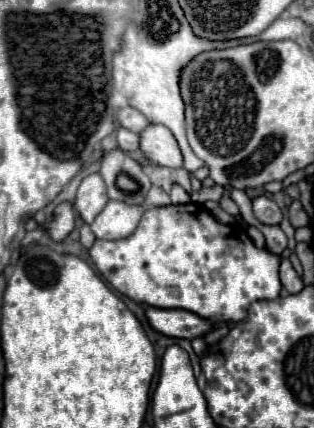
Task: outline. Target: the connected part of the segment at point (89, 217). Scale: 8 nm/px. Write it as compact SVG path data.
M99 173L87 175L79 189L77 189L77 199L75 199L75 211L81 215L85 223L93 223L93 219L103 211L105 203L109 197L105 195L105 183Z

